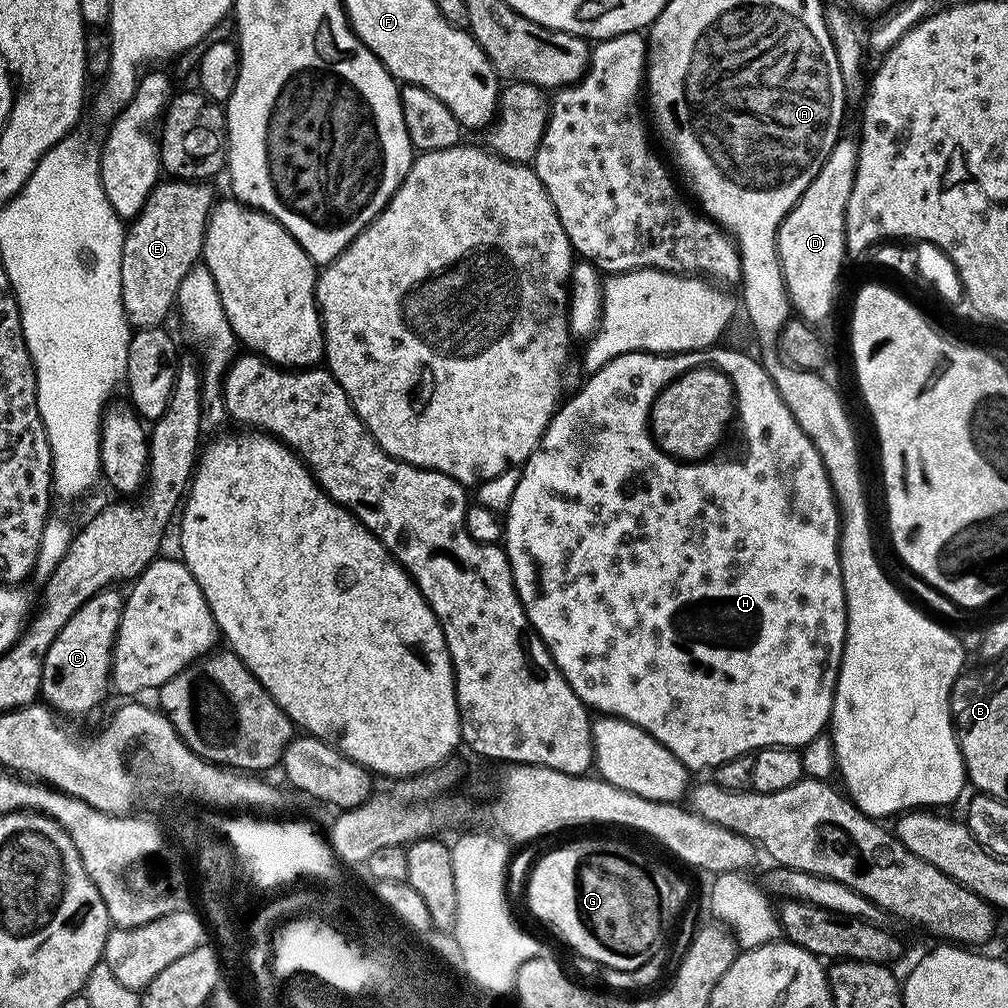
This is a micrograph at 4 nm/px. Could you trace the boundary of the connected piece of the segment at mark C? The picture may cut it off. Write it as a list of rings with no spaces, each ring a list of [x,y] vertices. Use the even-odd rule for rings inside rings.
[[[109,586],[91,596],[86,602],[82,602],[82,606],[68,619],[66,626],[58,630],[54,642],[50,642],[50,650],[46,650],[42,662],[40,696],[43,703],[65,717],[80,716],[83,712],[90,711],[103,698],[104,691],[109,691],[112,678],[112,651],[116,645],[116,635],[125,601],[125,597],[119,596],[116,590],[115,587]]]

